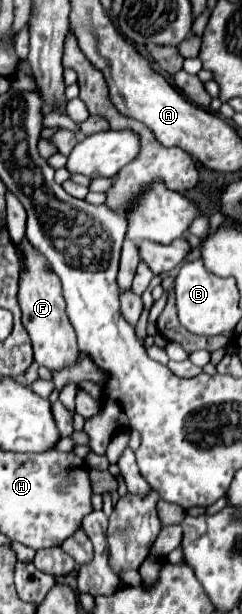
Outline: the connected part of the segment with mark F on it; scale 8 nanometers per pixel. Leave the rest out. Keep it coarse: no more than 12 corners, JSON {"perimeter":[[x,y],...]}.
{"perimeter":[[20,248],[18,302],[34,362],[50,372],[78,362],[60,280]]}

